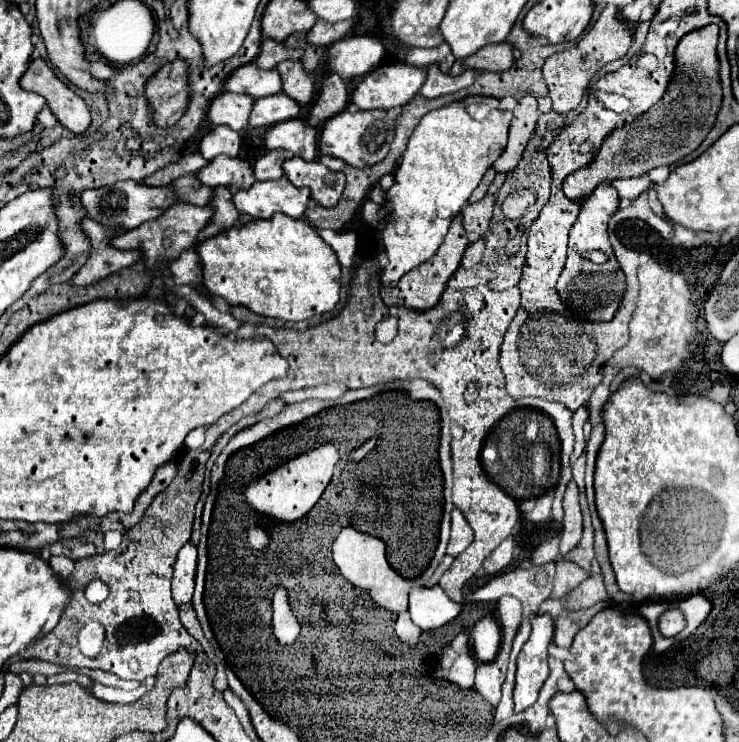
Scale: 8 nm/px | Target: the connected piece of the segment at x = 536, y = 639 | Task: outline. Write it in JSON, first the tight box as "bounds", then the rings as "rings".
{"bounds":[514,615,554,713],"rings":[[[532,615],[532,635],[520,651],[514,687],[514,713],[532,707],[538,699],[538,691],[548,677],[548,645],[554,635],[554,619],[544,615]]]}

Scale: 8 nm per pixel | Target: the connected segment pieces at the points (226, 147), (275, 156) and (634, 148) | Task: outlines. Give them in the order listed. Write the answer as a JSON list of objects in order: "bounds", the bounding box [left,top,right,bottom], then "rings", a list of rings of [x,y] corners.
[{"bounds":[200,125,240,161],"rings":[[[226,125],[216,127],[216,131],[210,131],[202,141],[200,141],[200,155],[206,161],[212,161],[216,155],[228,155],[228,157],[236,157],[240,149],[240,135],[232,129],[228,129]]]},{"bounds":[252,151,288,181],"rings":[[[268,151],[266,155],[262,155],[252,171],[254,171],[254,177],[256,181],[270,181],[270,179],[280,179],[284,173],[282,173],[282,161],[286,159],[288,155],[284,151]]]},{"bounds":[564,25,722,201],"rings":[[[704,25],[686,33],[674,49],[674,73],[664,97],[632,123],[614,129],[600,147],[588,169],[580,169],[564,179],[564,193],[572,201],[584,201],[600,183],[640,177],[654,167],[672,165],[692,153],[708,135],[722,101],[718,81],[718,25]]]}]

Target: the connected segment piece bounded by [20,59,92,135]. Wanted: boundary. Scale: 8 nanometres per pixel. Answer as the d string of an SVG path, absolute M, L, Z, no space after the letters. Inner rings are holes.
M34 59L30 63L28 71L20 79L20 85L26 91L42 95L58 123L70 129L72 133L80 135L90 125L92 117L86 103L54 75L54 71L44 59Z

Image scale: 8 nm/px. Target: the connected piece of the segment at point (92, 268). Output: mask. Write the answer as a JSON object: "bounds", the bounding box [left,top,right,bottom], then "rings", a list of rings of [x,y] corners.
{"bounds":[70,217,140,287],"rings":[[[84,217],[82,229],[84,235],[92,241],[92,249],[88,253],[88,261],[80,267],[76,277],[70,279],[70,285],[74,287],[92,285],[98,279],[104,279],[124,267],[130,267],[140,259],[138,251],[120,251],[108,245],[108,241],[116,235],[116,229],[104,227],[96,221],[90,221],[88,217]]]}

